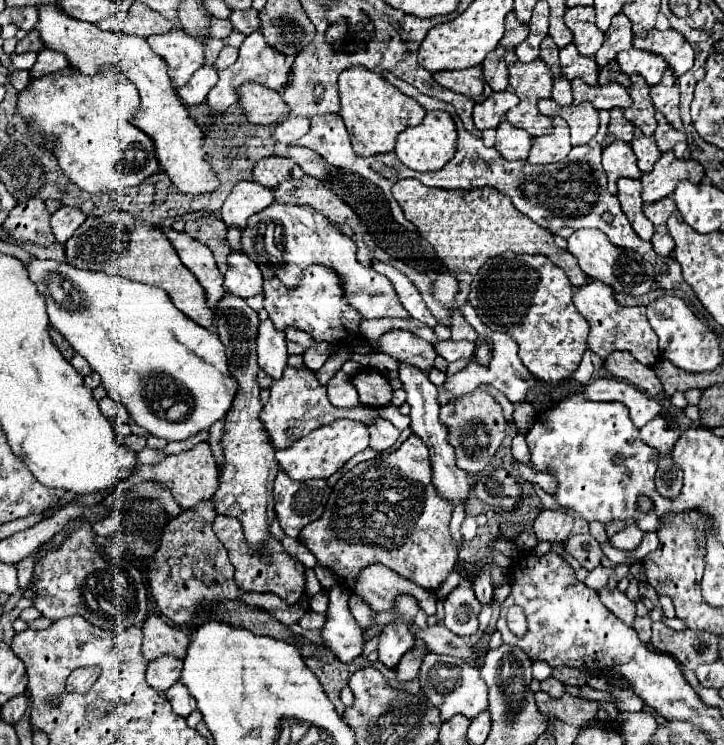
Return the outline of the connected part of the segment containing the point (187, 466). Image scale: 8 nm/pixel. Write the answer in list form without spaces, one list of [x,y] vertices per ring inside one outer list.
[[[202,442],[202,444],[196,444],[192,450],[180,452],[176,456],[166,456],[166,460],[162,464],[156,464],[156,466],[138,466],[134,470],[134,474],[130,478],[124,478],[122,482],[118,482],[116,488],[118,490],[128,490],[134,484],[144,482],[144,480],[154,480],[154,482],[162,482],[162,484],[170,486],[172,496],[180,504],[180,508],[182,510],[190,510],[198,502],[214,498],[214,492],[218,488],[218,466],[214,462],[210,444]]]

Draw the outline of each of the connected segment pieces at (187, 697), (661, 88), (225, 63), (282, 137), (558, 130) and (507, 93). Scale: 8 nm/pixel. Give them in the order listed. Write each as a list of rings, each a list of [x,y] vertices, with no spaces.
[[[176,682],[176,684],[174,684],[170,690],[166,690],[164,694],[166,694],[166,698],[170,700],[172,710],[174,710],[178,716],[186,718],[186,716],[190,716],[190,714],[196,710],[196,700],[194,700],[194,696],[186,690],[186,686],[184,686],[182,682]]]
[[[668,68],[664,72],[664,78],[660,84],[652,86],[650,90],[652,102],[654,102],[654,110],[662,112],[664,118],[680,132],[684,132],[682,120],[680,120],[680,112],[678,112],[678,102],[680,102],[680,88],[678,88],[678,80],[672,74],[672,68]]]
[[[224,46],[222,52],[220,52],[220,56],[218,56],[218,60],[216,60],[216,64],[214,64],[214,68],[216,70],[224,70],[224,68],[232,66],[236,62],[236,58],[238,58],[238,48]]]
[[[290,116],[282,124],[272,126],[272,138],[274,142],[280,144],[292,144],[308,130],[310,130],[310,120],[306,116]]]
[[[554,118],[554,132],[548,136],[534,138],[532,150],[530,150],[530,164],[550,164],[560,162],[570,152],[570,128],[562,118]]]
[[[502,90],[502,92],[492,92],[484,102],[474,106],[474,124],[478,130],[488,130],[496,128],[502,120],[504,114],[518,104],[518,96],[512,90]]]

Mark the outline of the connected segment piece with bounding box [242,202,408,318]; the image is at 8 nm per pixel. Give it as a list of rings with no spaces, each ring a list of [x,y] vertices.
[[[272,202],[266,210],[250,216],[250,222],[242,234],[242,250],[254,262],[268,266],[274,276],[290,288],[298,284],[304,268],[312,264],[328,266],[344,280],[346,300],[364,318],[408,318],[408,312],[402,308],[392,284],[382,274],[374,272],[374,268],[362,266],[356,260],[356,244],[310,206]]]

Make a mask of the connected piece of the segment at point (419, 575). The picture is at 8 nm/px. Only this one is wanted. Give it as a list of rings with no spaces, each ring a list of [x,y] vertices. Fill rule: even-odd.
[[[412,436],[412,442],[404,442],[396,452],[362,462],[348,470],[344,478],[336,482],[326,504],[326,512],[316,522],[310,522],[300,536],[304,538],[306,548],[318,558],[318,564],[328,568],[348,592],[354,590],[360,570],[370,564],[384,564],[402,578],[408,578],[426,590],[436,590],[452,572],[458,556],[458,544],[452,540],[448,528],[450,518],[450,502],[446,502],[432,484],[428,448],[418,436]]]

